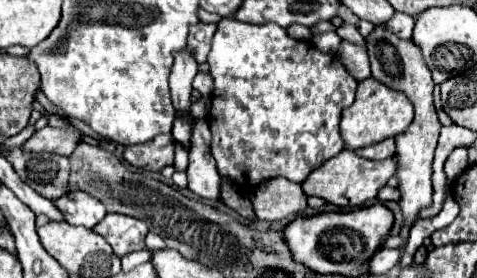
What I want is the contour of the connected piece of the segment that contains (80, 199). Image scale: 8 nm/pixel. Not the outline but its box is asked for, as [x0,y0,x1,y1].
[53,192,107,228]

